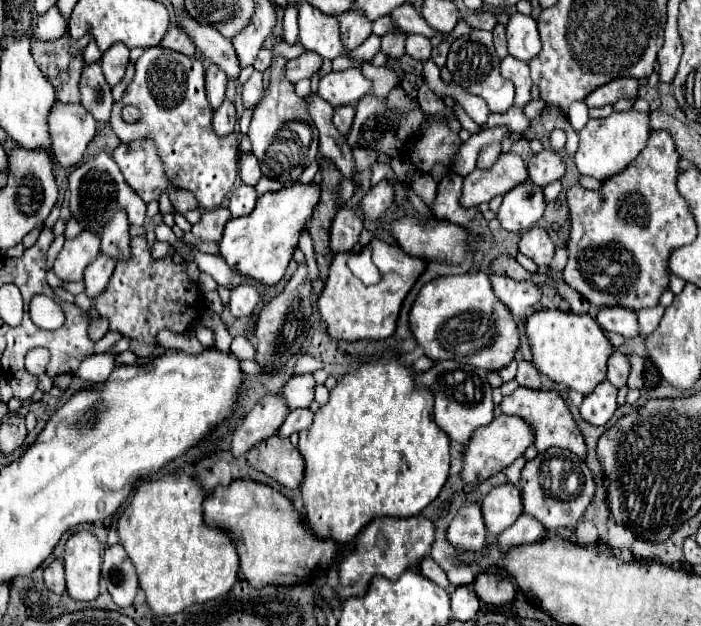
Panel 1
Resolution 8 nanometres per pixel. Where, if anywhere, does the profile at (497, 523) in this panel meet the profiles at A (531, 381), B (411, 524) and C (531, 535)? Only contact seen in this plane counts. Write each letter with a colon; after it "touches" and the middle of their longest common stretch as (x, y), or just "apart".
A: apart
B: apart
C: touches (509, 526)

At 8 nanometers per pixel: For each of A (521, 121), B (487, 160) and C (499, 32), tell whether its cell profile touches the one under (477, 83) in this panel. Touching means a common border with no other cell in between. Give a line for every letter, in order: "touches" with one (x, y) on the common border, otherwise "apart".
A: touches (501, 112)
B: apart
C: touches (494, 46)

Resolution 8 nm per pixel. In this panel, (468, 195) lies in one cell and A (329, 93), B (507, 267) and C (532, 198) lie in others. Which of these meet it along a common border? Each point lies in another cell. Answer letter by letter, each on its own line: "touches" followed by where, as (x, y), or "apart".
A: apart
B: apart
C: touches (515, 185)

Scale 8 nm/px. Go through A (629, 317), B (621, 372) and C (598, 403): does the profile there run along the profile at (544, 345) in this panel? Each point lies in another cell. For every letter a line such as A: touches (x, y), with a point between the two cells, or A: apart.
A: touches (599, 324)
B: touches (607, 363)
C: touches (595, 387)

